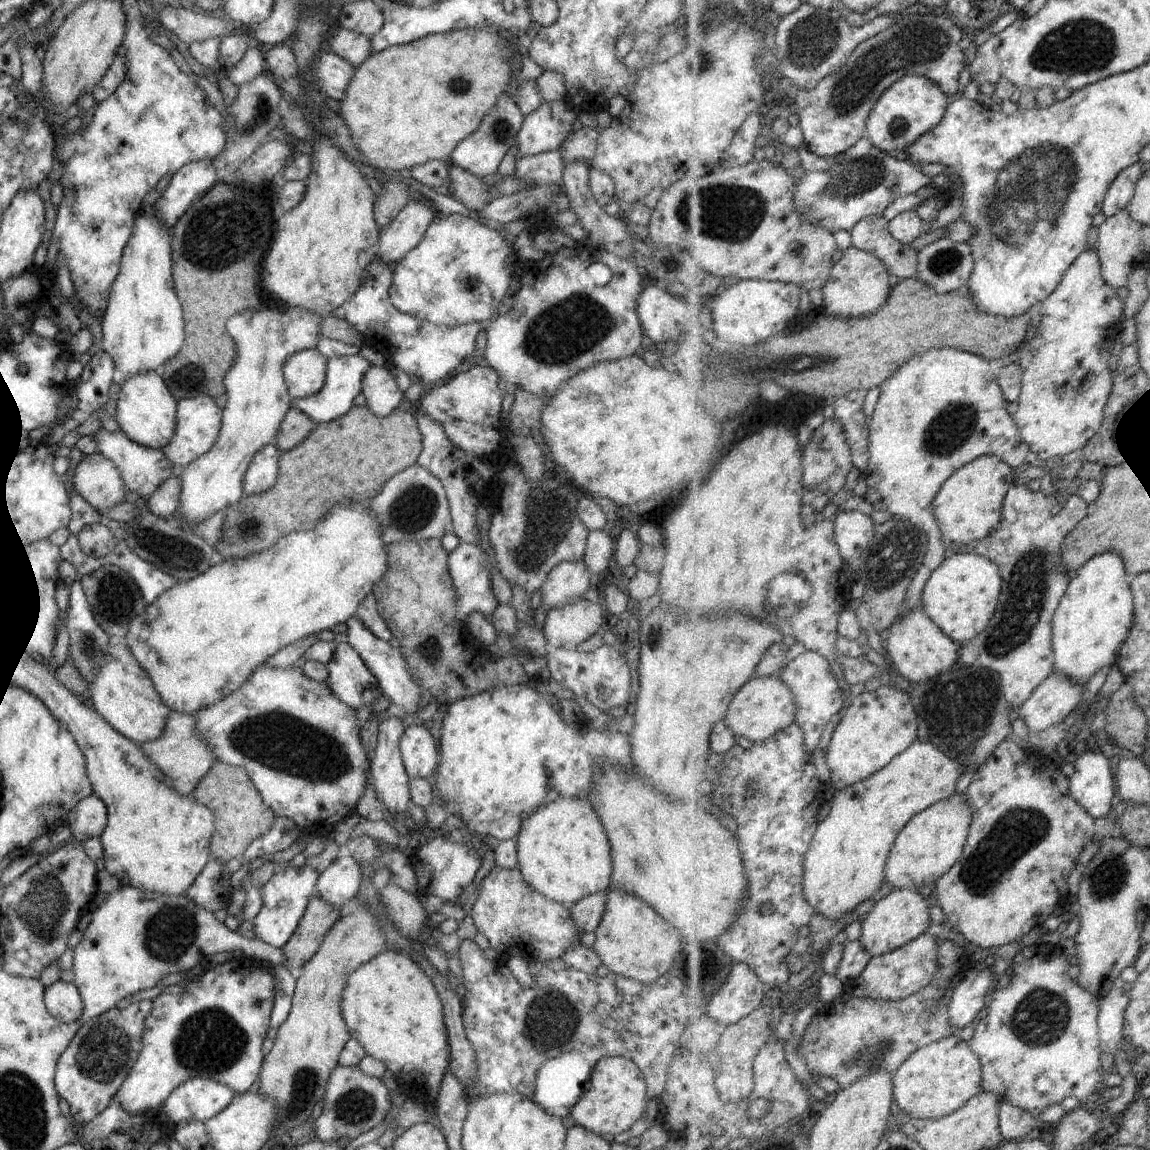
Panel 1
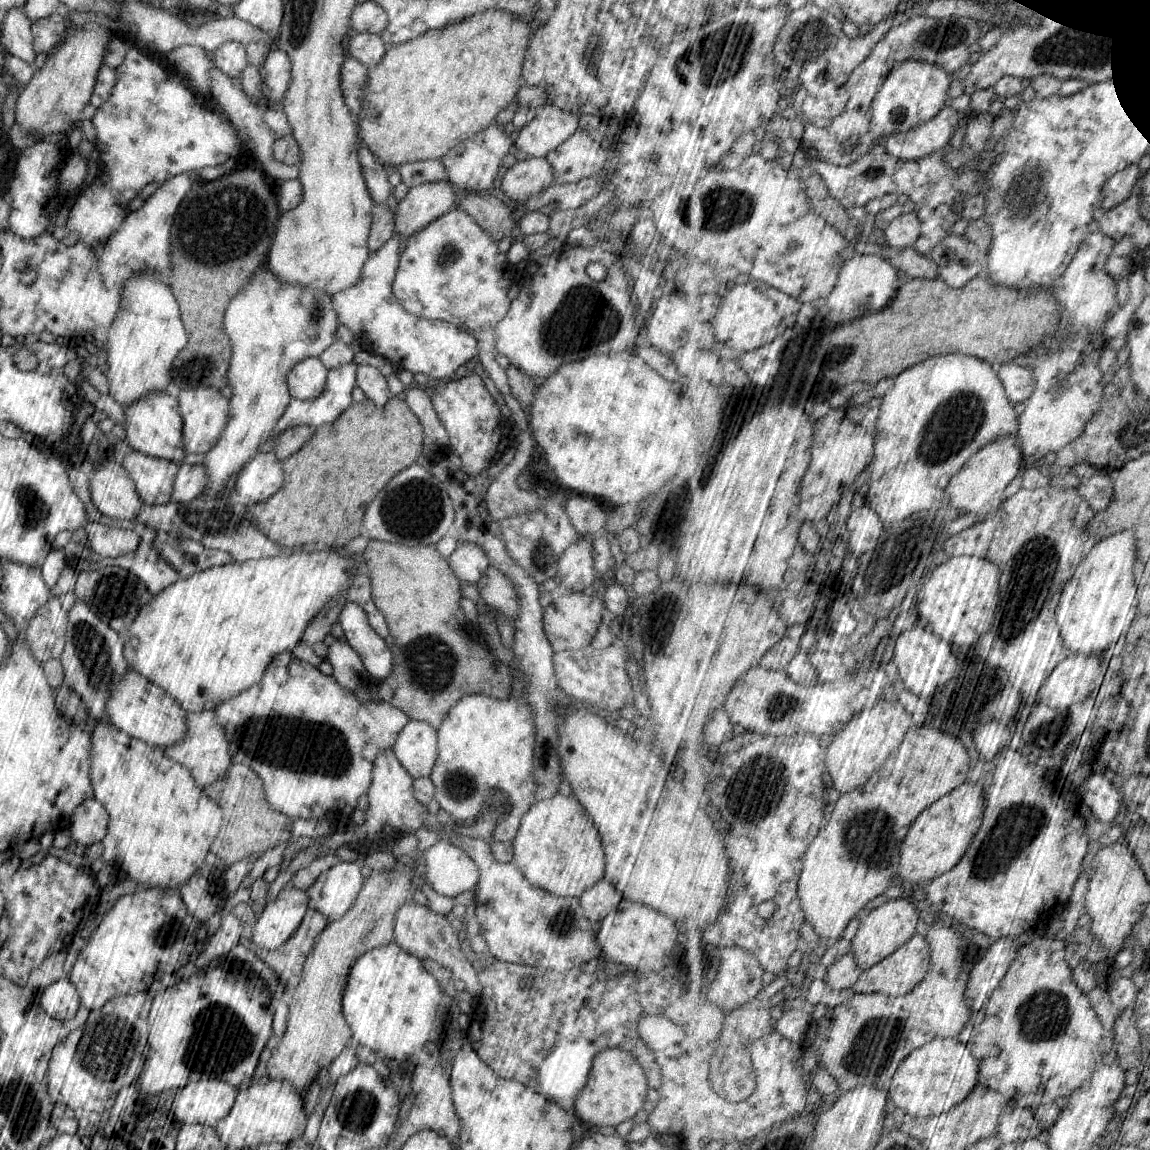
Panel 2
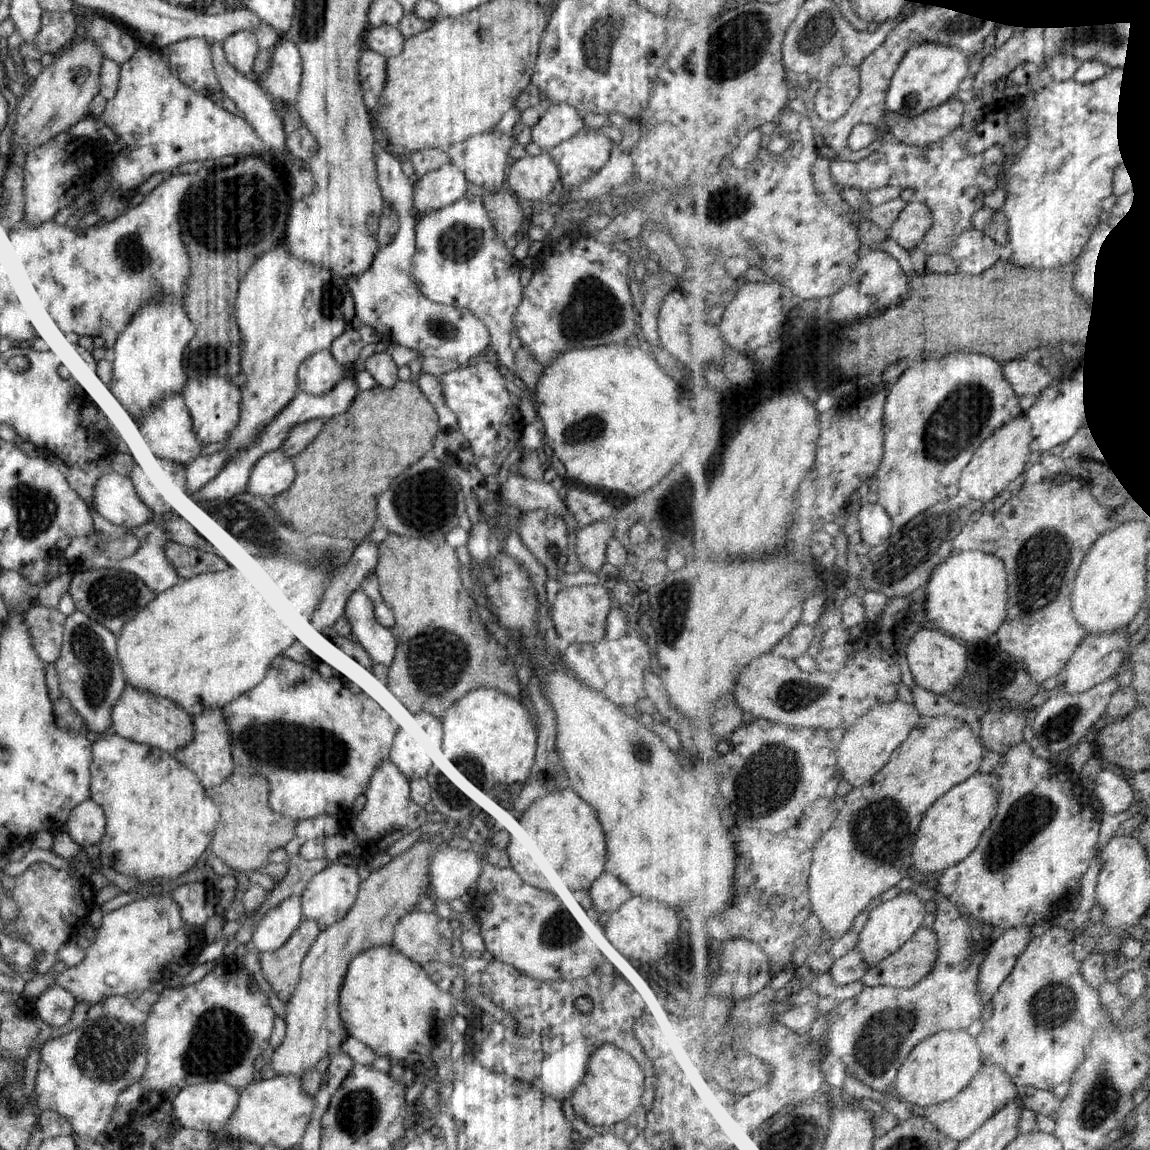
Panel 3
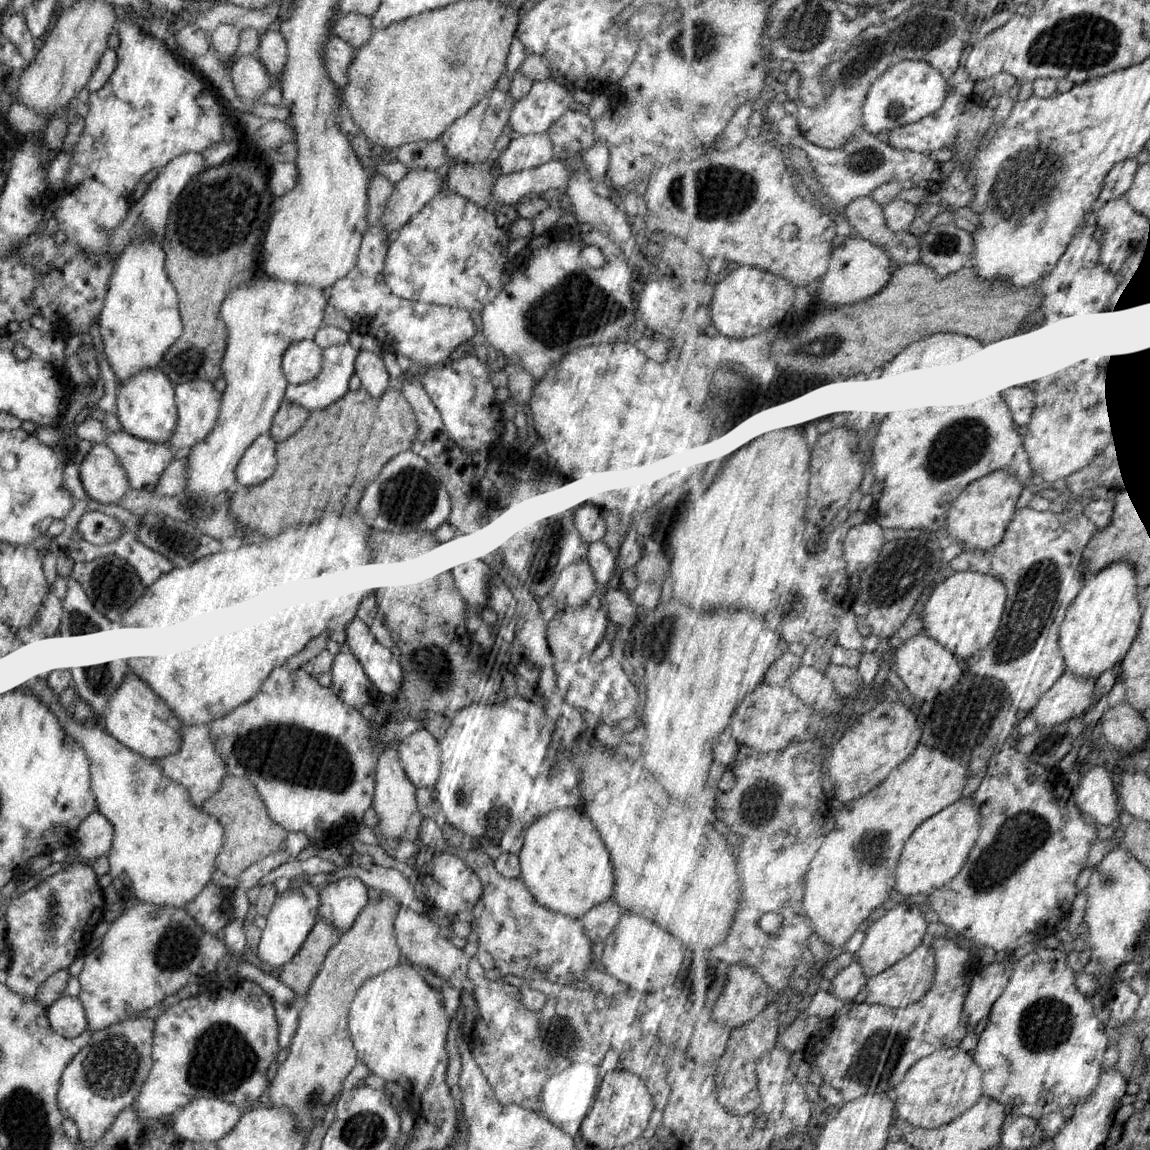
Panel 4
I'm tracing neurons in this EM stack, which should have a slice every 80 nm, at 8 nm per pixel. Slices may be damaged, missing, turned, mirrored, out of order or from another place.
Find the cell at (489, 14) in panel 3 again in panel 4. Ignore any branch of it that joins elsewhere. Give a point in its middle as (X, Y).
(411, 81)

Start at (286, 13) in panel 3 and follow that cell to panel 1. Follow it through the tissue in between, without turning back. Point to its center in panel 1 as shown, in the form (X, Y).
(251, 4)

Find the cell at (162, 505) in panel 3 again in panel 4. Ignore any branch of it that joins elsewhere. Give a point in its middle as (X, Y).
(143, 462)

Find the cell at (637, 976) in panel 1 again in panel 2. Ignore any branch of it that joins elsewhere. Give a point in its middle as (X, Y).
(634, 936)

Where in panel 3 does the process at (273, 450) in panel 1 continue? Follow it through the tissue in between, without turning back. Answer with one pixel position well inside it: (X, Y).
(273, 474)

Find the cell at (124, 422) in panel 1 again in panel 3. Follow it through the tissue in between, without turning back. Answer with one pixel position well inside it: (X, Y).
(165, 431)

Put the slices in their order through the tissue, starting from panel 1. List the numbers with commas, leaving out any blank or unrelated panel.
1, 4, 2, 3

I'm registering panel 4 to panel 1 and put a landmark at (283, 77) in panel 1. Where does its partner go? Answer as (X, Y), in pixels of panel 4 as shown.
(277, 60)

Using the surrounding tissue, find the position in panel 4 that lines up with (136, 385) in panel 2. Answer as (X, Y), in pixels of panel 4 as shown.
(133, 374)

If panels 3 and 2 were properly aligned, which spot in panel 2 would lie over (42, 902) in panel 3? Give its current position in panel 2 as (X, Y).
(46, 899)

